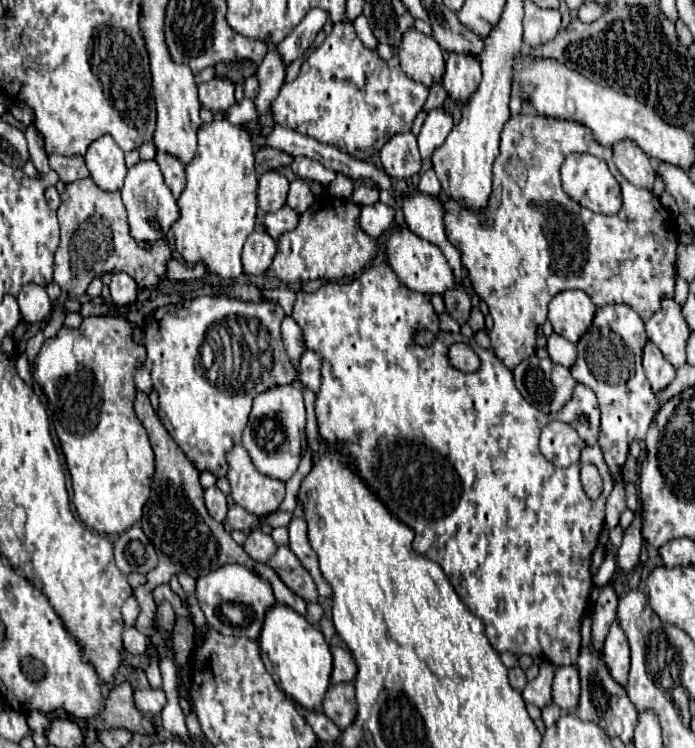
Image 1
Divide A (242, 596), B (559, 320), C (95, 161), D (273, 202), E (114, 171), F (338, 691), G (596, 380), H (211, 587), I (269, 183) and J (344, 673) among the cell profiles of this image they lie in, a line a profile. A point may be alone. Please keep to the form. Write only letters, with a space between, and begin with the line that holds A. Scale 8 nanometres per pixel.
A H
B
C E
D I
F
G
J

